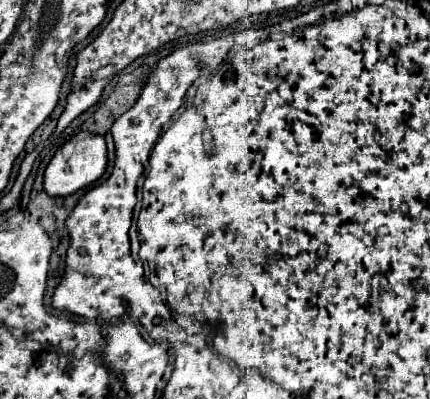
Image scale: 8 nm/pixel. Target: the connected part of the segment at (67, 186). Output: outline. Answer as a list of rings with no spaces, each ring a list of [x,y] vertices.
[[[80,131],[82,135],[72,137],[64,147],[60,147],[52,161],[48,163],[44,171],[44,189],[48,195],[72,195],[78,189],[90,187],[94,181],[98,181],[106,171],[106,143],[102,135]]]

